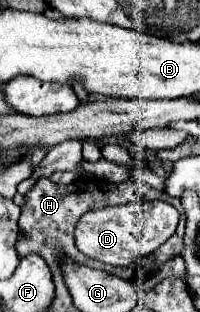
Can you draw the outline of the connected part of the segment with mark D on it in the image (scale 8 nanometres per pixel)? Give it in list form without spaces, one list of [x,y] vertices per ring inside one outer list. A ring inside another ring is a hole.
[[[143,201],[135,205],[105,207],[85,213],[75,229],[75,245],[89,259],[109,265],[131,265],[139,257],[151,255],[159,249],[177,229],[179,211],[165,201]]]

